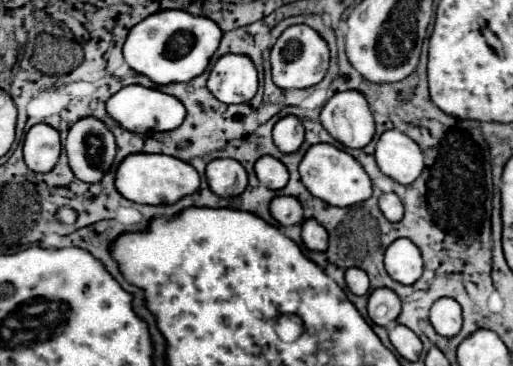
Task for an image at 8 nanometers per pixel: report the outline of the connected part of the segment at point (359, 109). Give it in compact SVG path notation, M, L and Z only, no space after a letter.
M355 89L335 93L325 103L319 121L331 133L331 137L351 149L365 147L375 135L369 103Z

